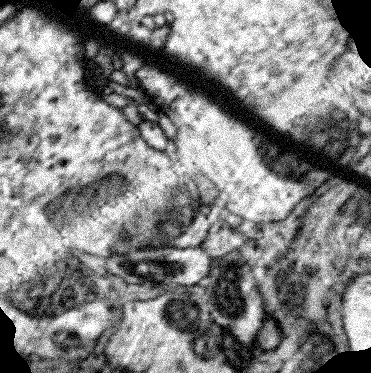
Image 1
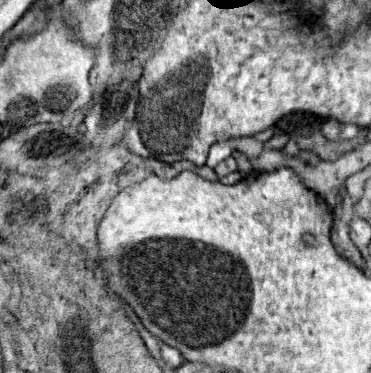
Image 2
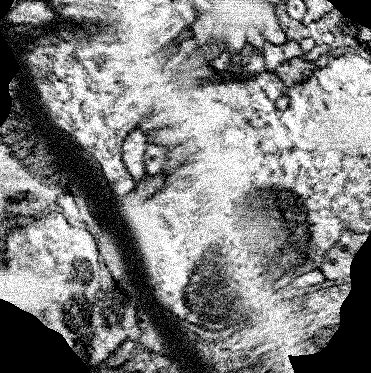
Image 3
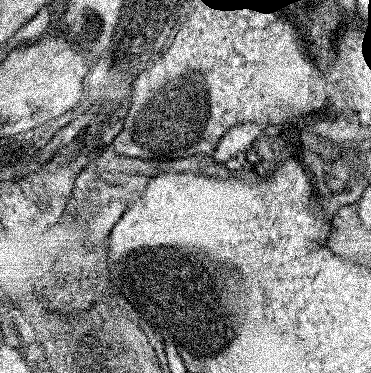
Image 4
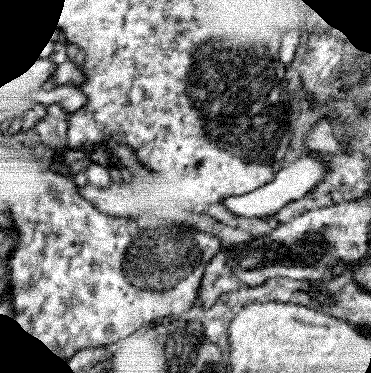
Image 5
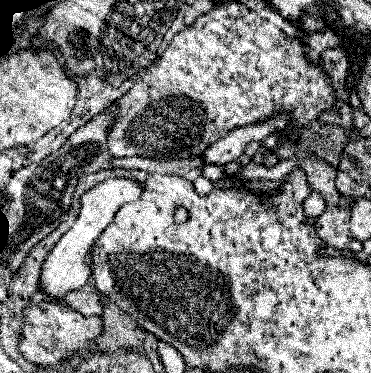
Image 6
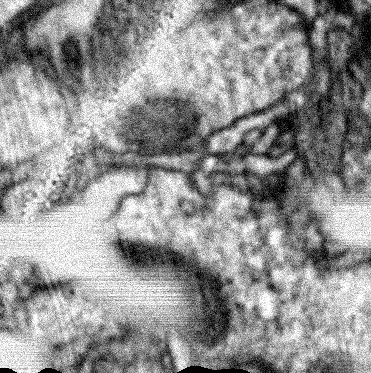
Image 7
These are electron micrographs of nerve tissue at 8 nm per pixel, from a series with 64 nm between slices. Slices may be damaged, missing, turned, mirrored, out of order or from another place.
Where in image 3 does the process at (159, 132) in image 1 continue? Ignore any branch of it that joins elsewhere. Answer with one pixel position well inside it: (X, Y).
(135, 143)

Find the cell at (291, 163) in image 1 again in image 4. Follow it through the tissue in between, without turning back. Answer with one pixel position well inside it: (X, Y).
(244, 288)

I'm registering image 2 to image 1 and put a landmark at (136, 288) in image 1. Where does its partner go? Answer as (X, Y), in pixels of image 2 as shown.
(106, 70)

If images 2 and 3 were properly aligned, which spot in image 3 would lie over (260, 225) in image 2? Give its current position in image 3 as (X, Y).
(236, 148)

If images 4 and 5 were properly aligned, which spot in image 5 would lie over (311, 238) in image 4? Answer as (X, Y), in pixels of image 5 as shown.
(97, 75)

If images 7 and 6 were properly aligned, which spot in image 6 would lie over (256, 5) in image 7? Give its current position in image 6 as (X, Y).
(250, 8)

